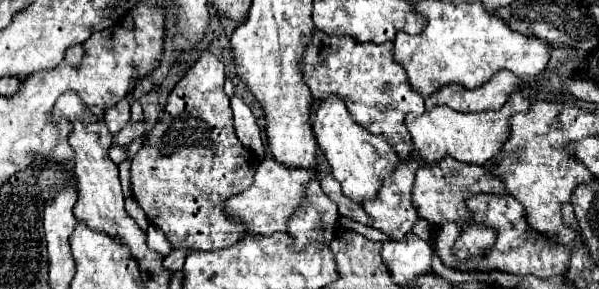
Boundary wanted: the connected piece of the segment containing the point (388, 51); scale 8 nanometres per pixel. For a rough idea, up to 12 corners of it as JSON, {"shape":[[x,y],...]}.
{"shape":[[315,29],[303,77],[315,99],[343,99],[401,161],[407,113],[425,101],[393,59],[393,43]]}

